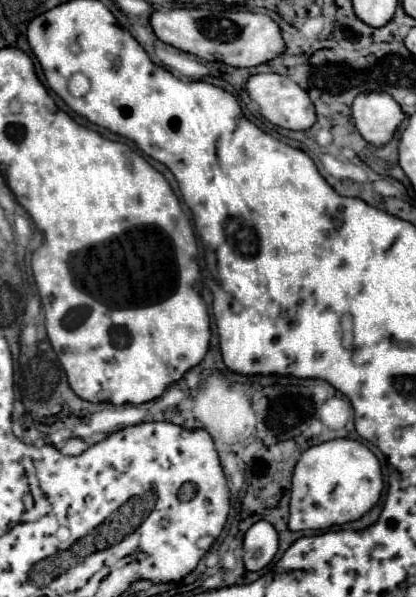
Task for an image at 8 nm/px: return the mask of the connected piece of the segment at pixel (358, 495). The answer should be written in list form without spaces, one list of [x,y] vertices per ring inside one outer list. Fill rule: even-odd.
[[[331,439],[301,453],[291,486],[289,531],[329,529],[363,517],[381,497],[383,475],[371,449],[355,439]]]

